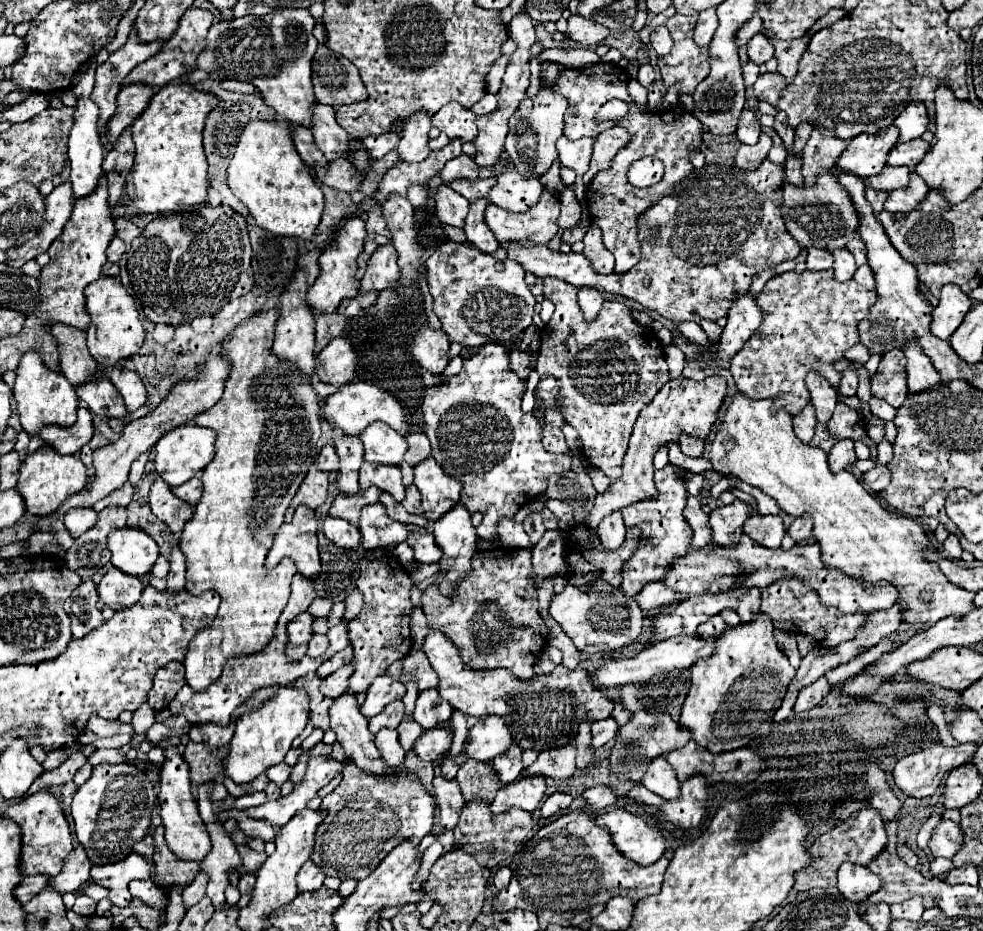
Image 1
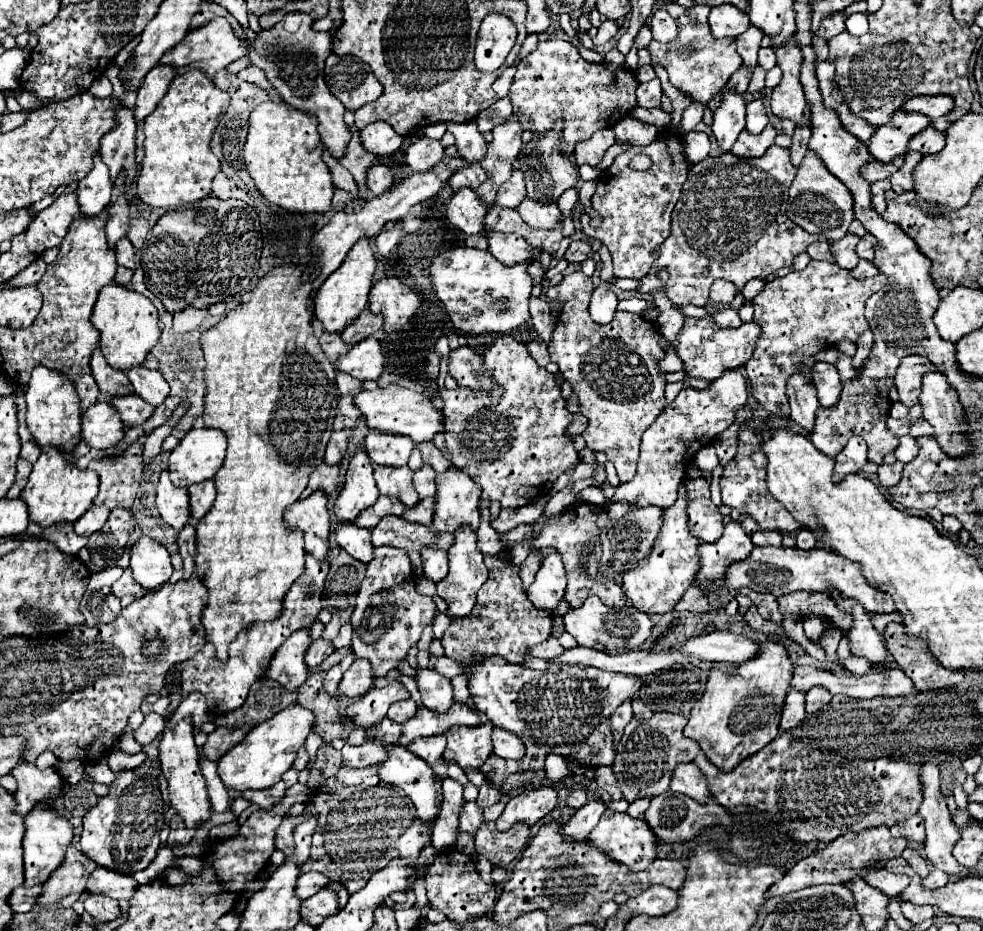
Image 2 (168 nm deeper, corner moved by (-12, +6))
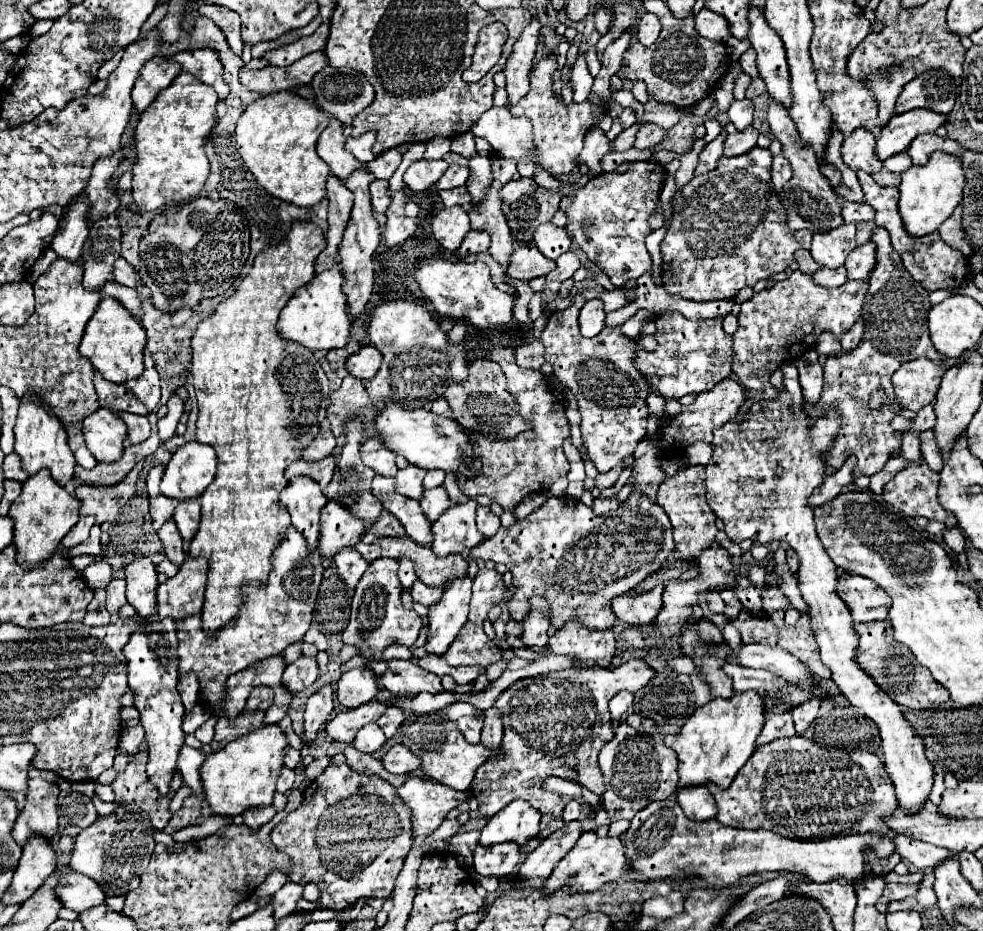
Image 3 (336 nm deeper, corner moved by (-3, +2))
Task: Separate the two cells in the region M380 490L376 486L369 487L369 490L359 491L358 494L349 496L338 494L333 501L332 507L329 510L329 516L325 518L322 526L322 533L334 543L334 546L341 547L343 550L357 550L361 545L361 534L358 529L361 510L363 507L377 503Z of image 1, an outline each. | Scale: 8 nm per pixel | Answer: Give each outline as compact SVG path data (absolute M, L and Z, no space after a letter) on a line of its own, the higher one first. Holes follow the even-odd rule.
M372 486L369 490L361 490L353 496L338 494L330 507L329 516L346 520L347 523L357 526L363 507L377 503L380 493L378 487Z
M328 516L323 521L322 533L343 550L357 550L361 545L361 534L358 526L347 523L346 520Z

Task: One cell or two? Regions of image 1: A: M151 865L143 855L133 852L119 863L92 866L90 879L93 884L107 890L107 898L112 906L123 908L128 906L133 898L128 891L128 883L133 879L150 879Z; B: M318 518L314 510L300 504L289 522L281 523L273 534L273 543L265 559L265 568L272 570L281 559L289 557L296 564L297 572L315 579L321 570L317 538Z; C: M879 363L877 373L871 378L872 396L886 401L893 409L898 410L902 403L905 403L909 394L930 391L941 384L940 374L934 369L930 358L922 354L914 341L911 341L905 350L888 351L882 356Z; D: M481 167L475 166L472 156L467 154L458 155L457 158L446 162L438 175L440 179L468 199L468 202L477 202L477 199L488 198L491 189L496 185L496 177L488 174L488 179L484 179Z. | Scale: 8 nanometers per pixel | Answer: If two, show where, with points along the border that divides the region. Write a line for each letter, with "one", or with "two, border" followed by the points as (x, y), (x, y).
A: one
B: one
C: two, border (903, 350), (906, 362), (904, 367), (906, 385), (909, 393)
D: two, border (481, 176), (475, 179), (458, 178), (449, 183)

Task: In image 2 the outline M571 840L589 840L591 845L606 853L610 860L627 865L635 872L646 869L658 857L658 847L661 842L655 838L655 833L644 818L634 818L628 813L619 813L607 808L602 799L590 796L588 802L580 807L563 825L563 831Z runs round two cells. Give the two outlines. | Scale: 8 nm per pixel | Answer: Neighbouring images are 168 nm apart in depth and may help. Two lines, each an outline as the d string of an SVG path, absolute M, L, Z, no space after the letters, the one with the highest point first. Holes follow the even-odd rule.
M590 796L586 805L580 807L570 817L570 820L563 825L562 833L565 833L571 840L587 840L589 833L598 825L606 809L607 805L604 804L602 799L596 799L596 797Z
M606 809L602 814L598 825L589 833L587 840L594 845L595 848L606 853L610 860L616 861L618 864L627 865L627 868L635 872L646 869L658 857L658 847L661 842L655 838L655 833L650 825L644 821L644 818L634 818L628 813L619 813Z

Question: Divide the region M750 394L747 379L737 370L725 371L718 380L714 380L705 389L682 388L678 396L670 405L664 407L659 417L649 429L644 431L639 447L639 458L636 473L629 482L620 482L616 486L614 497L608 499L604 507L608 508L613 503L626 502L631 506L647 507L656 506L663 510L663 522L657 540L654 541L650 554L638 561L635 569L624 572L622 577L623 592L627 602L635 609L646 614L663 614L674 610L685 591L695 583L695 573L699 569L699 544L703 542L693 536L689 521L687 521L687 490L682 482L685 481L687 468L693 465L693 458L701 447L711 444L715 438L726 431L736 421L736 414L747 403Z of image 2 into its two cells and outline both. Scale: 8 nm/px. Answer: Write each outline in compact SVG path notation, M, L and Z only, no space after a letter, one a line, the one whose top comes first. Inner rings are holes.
M737 370L725 371L705 389L682 388L670 405L664 407L649 429L644 431L639 447L636 473L629 482L616 486L614 497L604 507L626 502L631 506L662 508L674 505L678 498L678 486L685 481L687 468L701 447L711 444L736 421L736 414L747 403L750 394L747 379Z
M681 483L674 505L663 510L663 522L650 554L638 561L635 569L624 572L623 592L627 602L646 614L663 614L674 610L685 591L695 583L699 569L699 544L703 542L693 536L687 521L687 490Z

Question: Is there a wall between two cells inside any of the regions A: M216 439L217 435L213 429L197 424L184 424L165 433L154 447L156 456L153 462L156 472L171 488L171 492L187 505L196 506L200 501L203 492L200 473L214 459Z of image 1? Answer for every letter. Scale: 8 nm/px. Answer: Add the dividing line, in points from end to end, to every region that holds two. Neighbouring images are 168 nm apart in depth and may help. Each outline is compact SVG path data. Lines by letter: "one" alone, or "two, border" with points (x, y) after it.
A: two, border (199, 475), (197, 474), (171, 488)

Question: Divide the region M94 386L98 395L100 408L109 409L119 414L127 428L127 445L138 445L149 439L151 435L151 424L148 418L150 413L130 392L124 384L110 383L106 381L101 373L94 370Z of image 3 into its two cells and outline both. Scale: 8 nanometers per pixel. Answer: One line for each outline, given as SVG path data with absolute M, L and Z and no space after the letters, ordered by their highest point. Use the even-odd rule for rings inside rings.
M94 370L94 386L98 395L100 408L109 409L116 413L129 412L135 415L148 416L150 411L145 404L130 392L124 384L110 383L106 381L101 373Z
M129 412L118 413L127 428L127 445L138 445L149 439L151 424L148 416L135 415Z

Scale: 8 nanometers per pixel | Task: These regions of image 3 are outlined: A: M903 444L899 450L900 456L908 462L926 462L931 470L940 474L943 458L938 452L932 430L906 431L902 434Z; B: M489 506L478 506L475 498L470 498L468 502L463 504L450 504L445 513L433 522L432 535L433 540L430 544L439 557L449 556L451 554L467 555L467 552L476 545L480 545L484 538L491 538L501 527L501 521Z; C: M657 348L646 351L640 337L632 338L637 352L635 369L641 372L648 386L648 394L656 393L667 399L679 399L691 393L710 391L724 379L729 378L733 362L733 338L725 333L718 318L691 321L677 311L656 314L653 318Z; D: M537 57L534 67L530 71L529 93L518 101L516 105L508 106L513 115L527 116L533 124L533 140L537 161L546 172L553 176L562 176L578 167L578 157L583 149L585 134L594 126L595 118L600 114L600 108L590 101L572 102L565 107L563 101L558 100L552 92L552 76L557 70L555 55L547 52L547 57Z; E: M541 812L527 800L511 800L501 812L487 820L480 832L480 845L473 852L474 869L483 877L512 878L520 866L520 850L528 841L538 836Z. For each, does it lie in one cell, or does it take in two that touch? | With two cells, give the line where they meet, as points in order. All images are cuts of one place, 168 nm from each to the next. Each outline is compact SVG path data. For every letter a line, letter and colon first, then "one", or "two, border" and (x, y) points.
A: two, border (920, 432), (920, 451), (924, 461)
B: two, border (477, 505), (475, 509), (475, 524), (478, 531), (484, 537)
C: one
D: one
E: two, border (480, 845), (488, 846), (499, 842), (511, 841), (520, 849)

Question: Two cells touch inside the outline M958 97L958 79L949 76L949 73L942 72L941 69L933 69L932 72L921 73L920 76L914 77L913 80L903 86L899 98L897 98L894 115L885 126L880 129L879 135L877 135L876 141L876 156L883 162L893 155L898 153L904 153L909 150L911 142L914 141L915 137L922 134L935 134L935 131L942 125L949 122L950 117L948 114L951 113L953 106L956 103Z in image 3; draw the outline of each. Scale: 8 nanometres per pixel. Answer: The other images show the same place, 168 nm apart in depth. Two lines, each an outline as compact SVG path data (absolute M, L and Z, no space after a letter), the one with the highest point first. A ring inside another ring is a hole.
M941 69L921 73L903 86L897 98L894 114L903 114L916 109L931 109L948 115L958 97L958 79Z
M916 109L903 114L894 114L882 126L876 141L876 156L883 162L893 155L909 150L915 137L922 134L935 134L950 117L931 109Z

